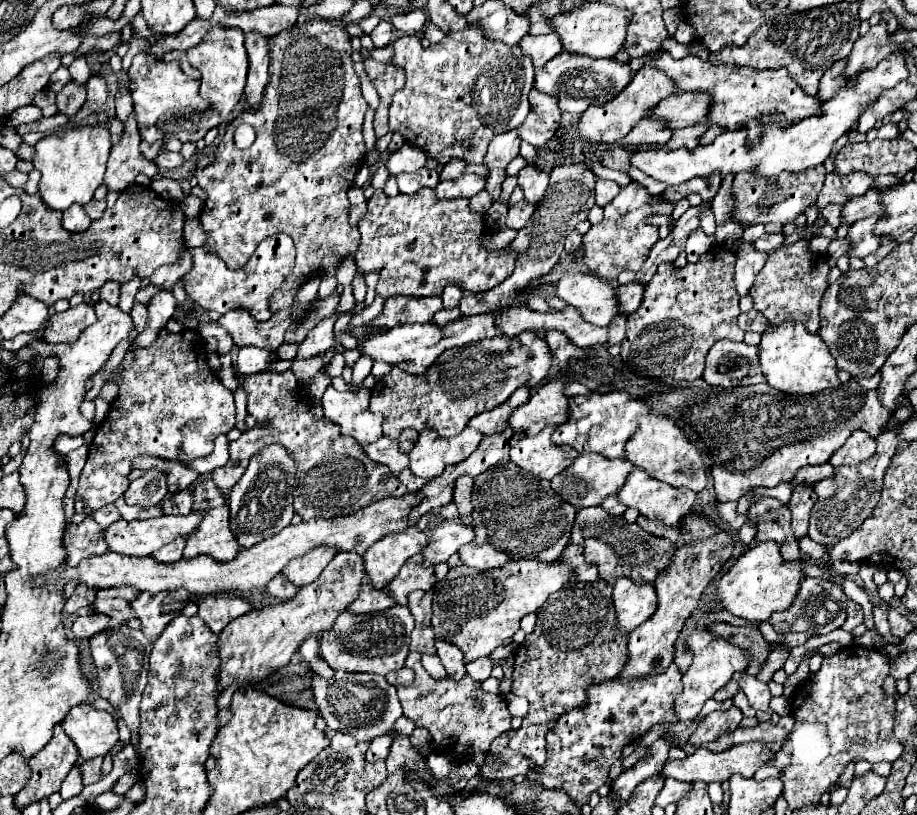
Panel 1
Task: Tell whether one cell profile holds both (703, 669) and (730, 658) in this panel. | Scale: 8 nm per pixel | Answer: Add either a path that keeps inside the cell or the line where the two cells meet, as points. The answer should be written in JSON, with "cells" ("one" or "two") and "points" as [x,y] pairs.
{"cells":"one","points":[[718,669]]}

